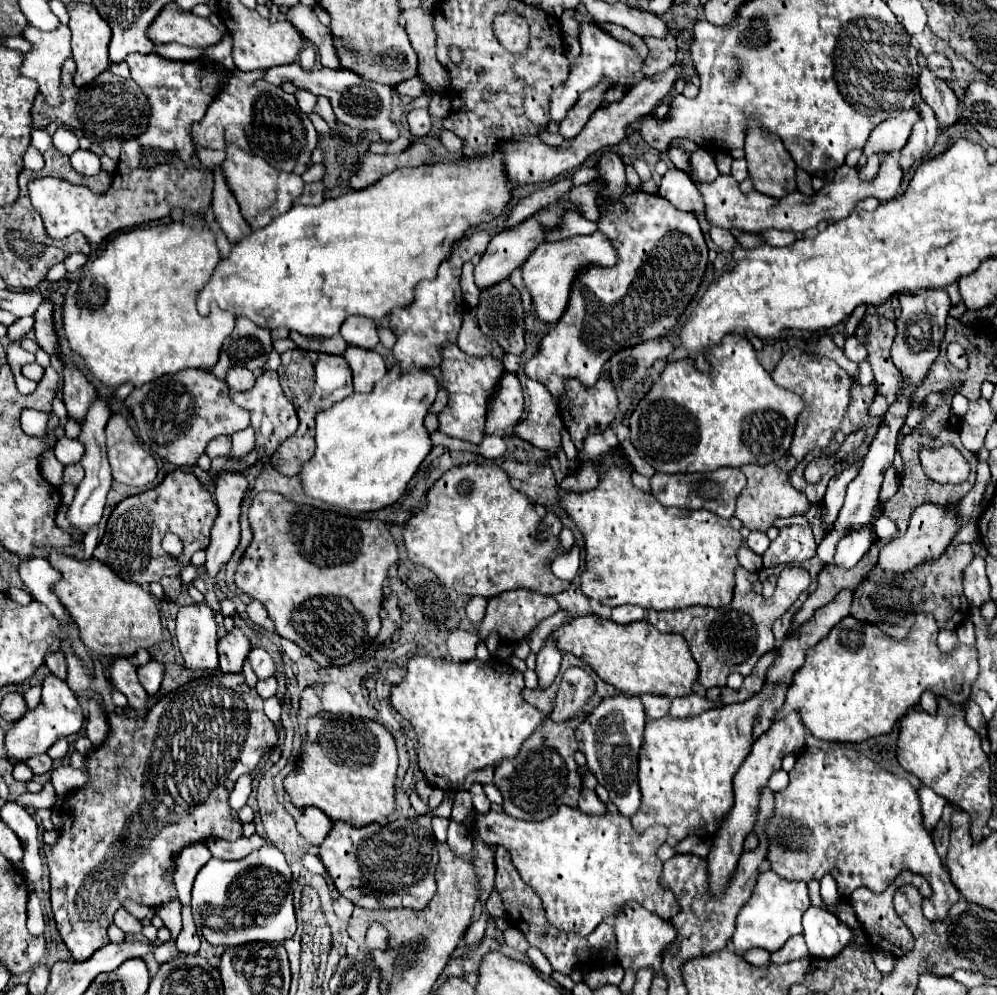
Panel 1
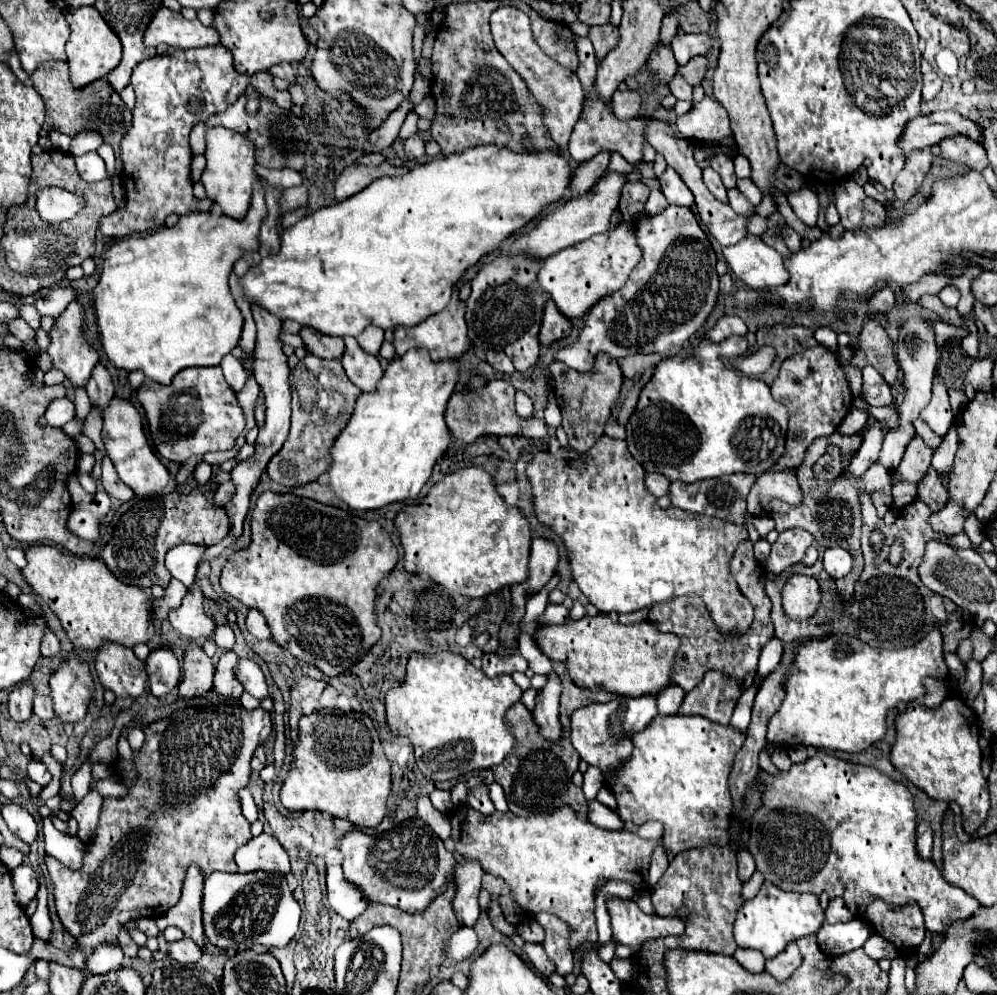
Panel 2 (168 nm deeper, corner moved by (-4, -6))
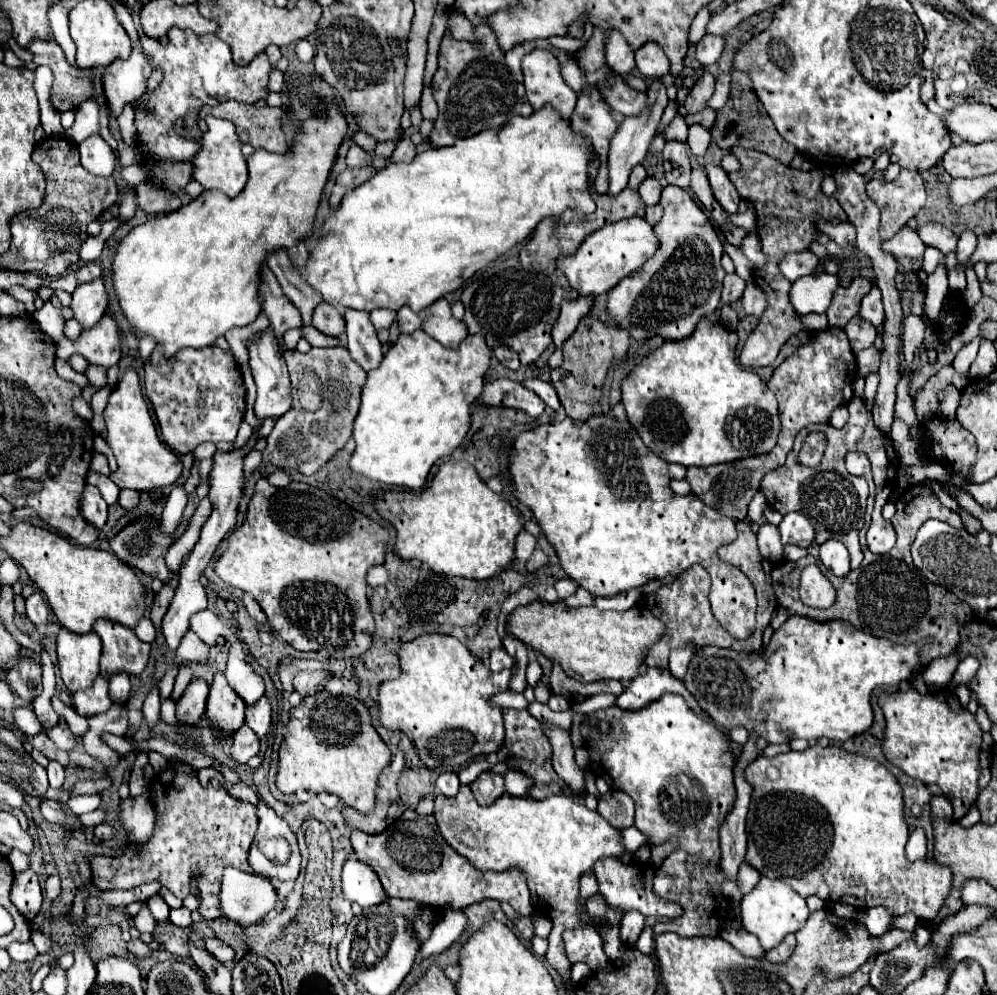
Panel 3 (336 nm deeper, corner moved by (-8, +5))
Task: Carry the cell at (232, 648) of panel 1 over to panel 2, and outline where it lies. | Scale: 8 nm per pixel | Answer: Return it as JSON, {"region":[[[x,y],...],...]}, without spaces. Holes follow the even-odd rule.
{"region":[[[230,649],[220,657],[220,661],[216,665],[216,675],[214,675],[214,687],[212,689],[216,689],[224,697],[240,699],[240,695],[242,695],[244,687],[240,687],[240,681],[236,679],[236,671],[234,671],[238,659],[240,657]]]}

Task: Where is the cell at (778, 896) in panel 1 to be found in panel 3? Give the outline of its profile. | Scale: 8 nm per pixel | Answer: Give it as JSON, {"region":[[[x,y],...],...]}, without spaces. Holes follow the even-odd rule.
{"region":[[[762,876],[756,888],[742,898],[742,926],[744,930],[758,936],[764,950],[770,950],[780,944],[786,934],[798,932],[806,924],[808,914],[810,912],[806,900],[798,892],[788,888],[788,884],[780,880],[770,880],[766,876]]]}

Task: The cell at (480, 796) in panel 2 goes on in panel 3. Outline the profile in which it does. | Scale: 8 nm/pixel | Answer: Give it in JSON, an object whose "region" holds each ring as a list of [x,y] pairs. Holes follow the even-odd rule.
{"region":[[[482,772],[472,784],[470,784],[476,800],[480,804],[492,804],[496,798],[500,798],[506,788],[504,788],[504,776],[496,772]]]}

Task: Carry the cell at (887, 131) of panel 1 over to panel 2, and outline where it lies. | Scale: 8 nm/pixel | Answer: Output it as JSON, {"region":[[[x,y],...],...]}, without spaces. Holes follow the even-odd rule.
{"region":[[[936,111],[930,115],[920,115],[916,119],[908,121],[908,127],[904,127],[904,135],[900,137],[900,149],[908,155],[916,149],[938,145],[944,137],[962,133],[974,141],[980,141],[980,127],[954,113],[954,111]]]}

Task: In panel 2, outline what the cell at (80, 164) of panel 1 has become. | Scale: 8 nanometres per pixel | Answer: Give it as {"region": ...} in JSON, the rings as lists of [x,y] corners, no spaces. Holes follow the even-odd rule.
{"region":[[[96,151],[76,157],[76,167],[78,167],[80,177],[84,181],[88,181],[88,183],[96,183],[96,181],[102,181],[102,179],[108,177],[104,161],[102,161],[102,157]]]}

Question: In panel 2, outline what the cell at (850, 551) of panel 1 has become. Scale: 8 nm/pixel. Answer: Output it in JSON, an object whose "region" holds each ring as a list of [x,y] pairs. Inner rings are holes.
{"region":[[[842,547],[826,549],[824,557],[826,557],[824,569],[828,571],[828,575],[830,575],[830,577],[836,577],[836,579],[840,579],[840,577],[846,577],[846,575],[850,573],[852,565],[854,565],[854,559],[852,559],[852,555],[850,555],[846,549],[842,549]]]}

